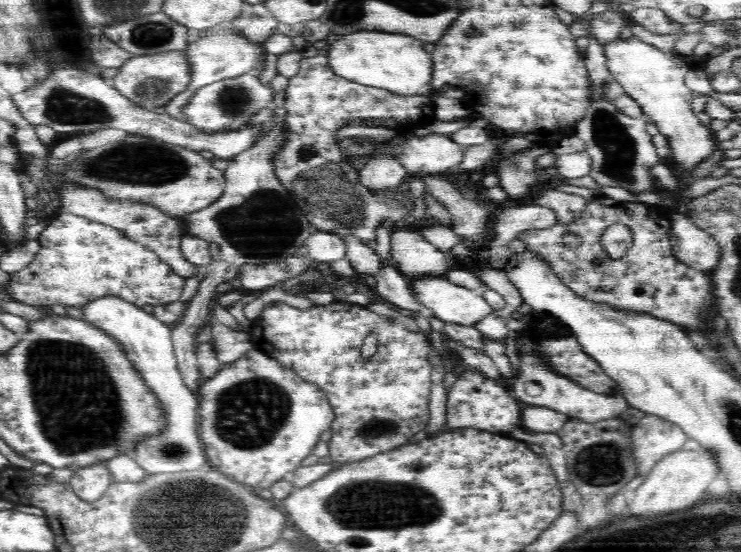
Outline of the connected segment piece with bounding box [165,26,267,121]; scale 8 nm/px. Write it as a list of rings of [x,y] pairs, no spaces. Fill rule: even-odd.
[[[221,26],[214,31],[210,31],[199,40],[190,44],[186,52],[186,59],[190,63],[192,80],[184,92],[177,94],[165,104],[166,113],[178,120],[185,121],[184,110],[189,106],[188,102],[194,93],[200,91],[204,86],[223,82],[225,79],[232,79],[249,73],[262,58],[266,57],[266,52],[262,45],[256,45],[241,35],[238,28],[225,28]]]

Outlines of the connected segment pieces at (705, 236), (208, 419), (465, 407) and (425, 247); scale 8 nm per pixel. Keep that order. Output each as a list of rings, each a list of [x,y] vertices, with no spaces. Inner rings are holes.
[[[685,214],[672,216],[669,228],[673,255],[690,268],[714,270],[720,260],[720,243],[709,232],[698,228]]]
[[[254,348],[231,363],[226,363],[212,378],[200,383],[198,431],[212,468],[236,482],[254,488],[268,488],[277,480],[288,478],[302,460],[312,454],[320,434],[336,421],[327,396],[312,382],[306,382],[279,360]]]
[[[472,367],[464,371],[447,392],[447,424],[450,429],[476,428],[512,437],[512,430],[520,426],[520,414],[520,404],[500,380],[490,379]]]
[[[418,229],[395,230],[389,258],[410,281],[421,276],[446,275],[455,266],[450,255],[430,244]]]

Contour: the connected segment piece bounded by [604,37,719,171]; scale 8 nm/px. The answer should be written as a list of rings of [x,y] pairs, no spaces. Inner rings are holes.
[[[635,37],[608,42],[604,46],[604,55],[614,80],[622,86],[626,94],[636,100],[648,121],[656,124],[659,132],[669,140],[673,153],[668,164],[680,170],[692,171],[719,147],[710,127],[704,126],[692,111],[692,91],[685,84],[685,77],[691,66],[685,61]]]

